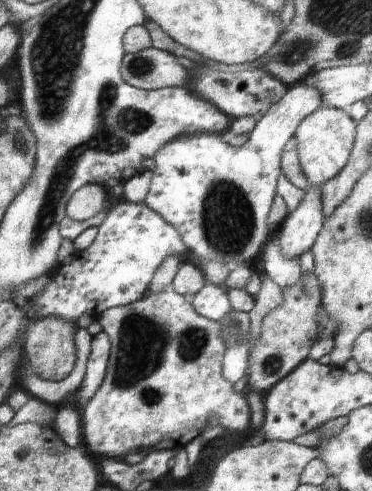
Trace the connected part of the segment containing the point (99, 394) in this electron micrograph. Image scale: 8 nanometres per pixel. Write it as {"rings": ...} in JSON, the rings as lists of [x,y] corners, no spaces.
{"rings":[[[172,284],[167,285],[163,291],[157,293],[149,291],[141,299],[129,305],[106,309],[95,320],[102,327],[102,331],[109,336],[110,358],[102,384],[95,392],[95,395],[86,403],[81,413],[81,444],[86,448],[85,453],[93,457],[96,462],[103,459],[121,459],[122,456],[133,450],[144,450],[147,452],[151,450],[184,449],[187,443],[203,433],[205,426],[213,417],[217,417],[217,421],[224,429],[245,431],[247,427],[250,427],[251,411],[244,393],[235,392],[233,384],[227,381],[222,374],[222,361],[227,350],[222,340],[222,328],[219,327],[216,321],[199,315],[199,312],[189,303],[188,298],[179,295]]]}

